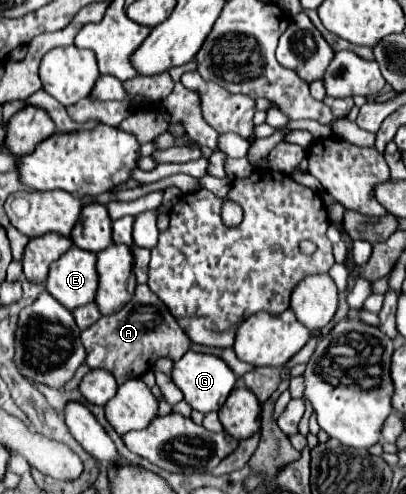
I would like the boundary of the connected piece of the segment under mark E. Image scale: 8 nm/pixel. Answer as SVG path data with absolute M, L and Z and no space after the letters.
M72 246L64 256L52 262L46 278L46 290L60 304L74 310L82 304L94 302L96 282L96 254Z

